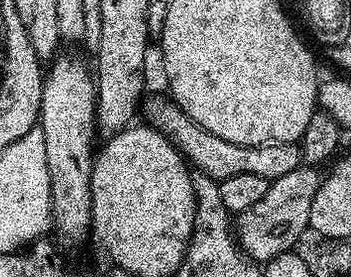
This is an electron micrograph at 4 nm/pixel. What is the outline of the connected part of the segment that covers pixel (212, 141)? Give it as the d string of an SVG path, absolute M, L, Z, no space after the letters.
M148 97L145 102L146 121L161 133L170 137L171 141L179 147L179 153L195 167L200 173L208 174L216 180L229 176L241 176L241 172L249 172L249 176L261 176L274 180L285 176L285 172L293 172L301 164L301 155L296 143L270 142L264 146L242 146L229 144L229 140L221 140L221 136L213 136L213 132L205 132L192 120L185 111L179 109L174 101L163 98Z

